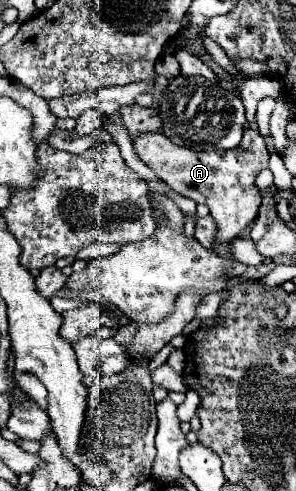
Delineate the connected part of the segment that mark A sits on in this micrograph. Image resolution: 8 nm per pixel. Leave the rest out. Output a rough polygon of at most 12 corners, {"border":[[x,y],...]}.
{"border":[[259,131],[220,156],[135,136],[139,158],[171,190],[205,204],[213,252],[255,222],[269,150]]}

